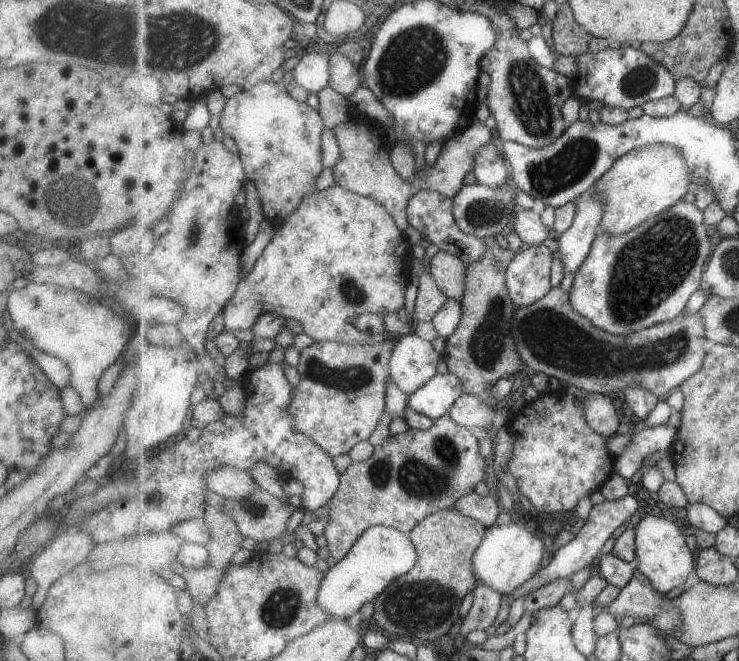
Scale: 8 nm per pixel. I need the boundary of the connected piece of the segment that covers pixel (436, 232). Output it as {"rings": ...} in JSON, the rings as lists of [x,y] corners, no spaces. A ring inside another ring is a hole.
{"rings":[[[430,189],[421,190],[415,194],[408,203],[408,220],[419,233],[428,237],[428,239],[440,248],[440,250],[449,252],[463,262],[471,264],[477,262],[486,254],[486,245],[484,239],[464,234],[457,225],[453,213],[454,200],[443,196],[438,191]]]}

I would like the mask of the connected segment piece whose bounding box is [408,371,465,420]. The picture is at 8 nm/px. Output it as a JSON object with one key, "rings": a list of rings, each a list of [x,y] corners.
{"rings":[[[450,372],[437,374],[410,396],[408,408],[435,420],[449,413],[450,407],[465,392],[462,383]]]}

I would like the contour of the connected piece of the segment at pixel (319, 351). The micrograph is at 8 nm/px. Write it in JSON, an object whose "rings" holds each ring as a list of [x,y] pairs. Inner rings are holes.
{"rings":[[[387,334],[385,339],[374,343],[320,341],[304,348],[297,366],[300,383],[294,388],[291,406],[295,432],[300,431],[300,434],[307,435],[332,458],[348,455],[359,442],[368,441],[379,420],[386,414],[386,399],[392,379],[390,361],[399,339],[399,336]]]}

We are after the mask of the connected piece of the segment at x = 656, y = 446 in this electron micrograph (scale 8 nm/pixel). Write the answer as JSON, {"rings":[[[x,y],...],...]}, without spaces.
{"rings":[[[667,424],[637,430],[627,449],[619,457],[615,457],[615,472],[630,482],[633,474],[642,470],[647,456],[657,450],[667,450],[673,445],[678,438],[677,432],[677,429],[670,428]]]}

